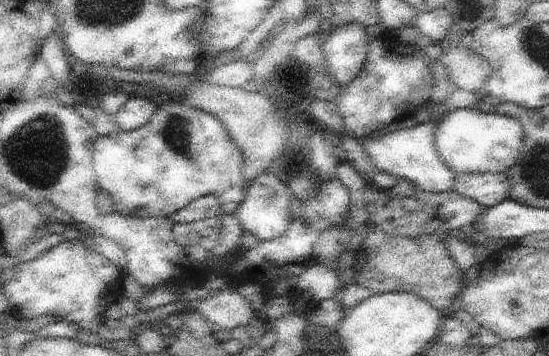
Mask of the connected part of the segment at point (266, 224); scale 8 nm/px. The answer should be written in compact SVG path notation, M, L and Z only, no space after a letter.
M260 173L252 183L248 183L246 197L234 215L240 219L244 233L252 233L258 241L274 241L290 227L296 205L298 203L292 199L292 189L286 183L282 183L274 173Z

